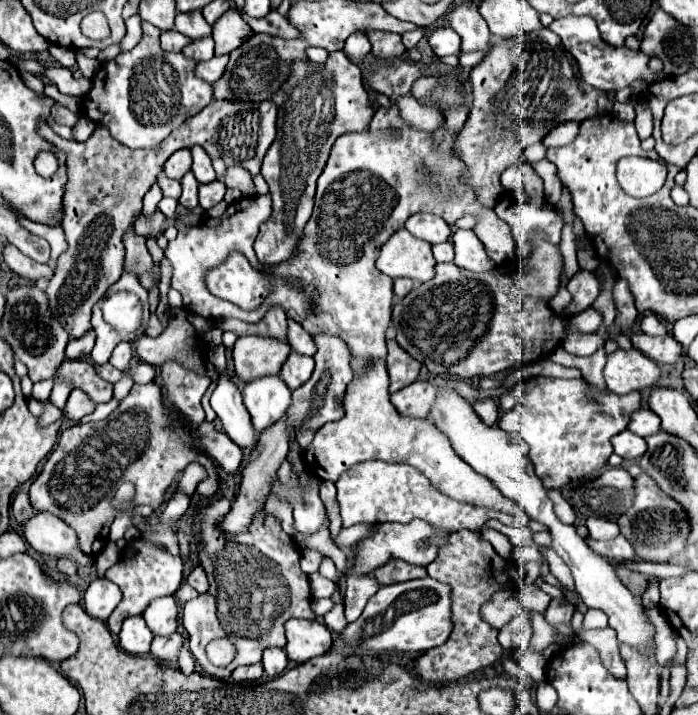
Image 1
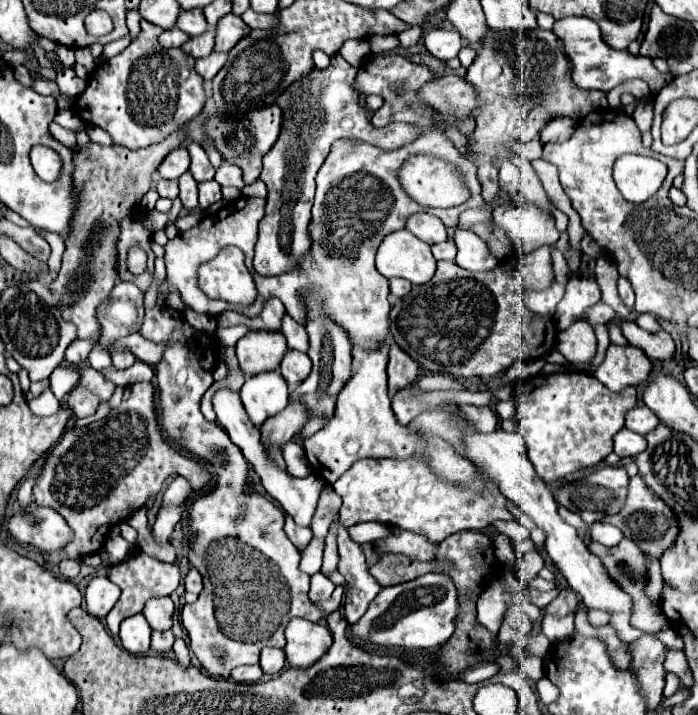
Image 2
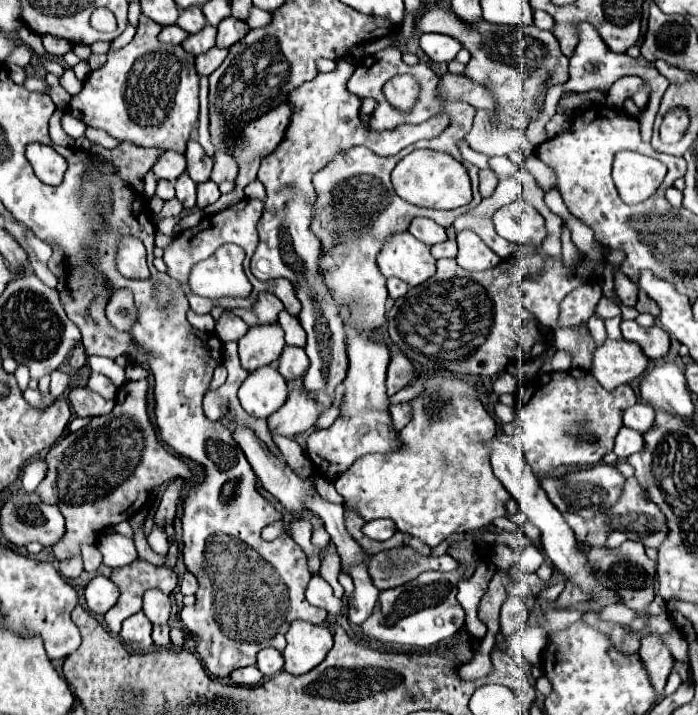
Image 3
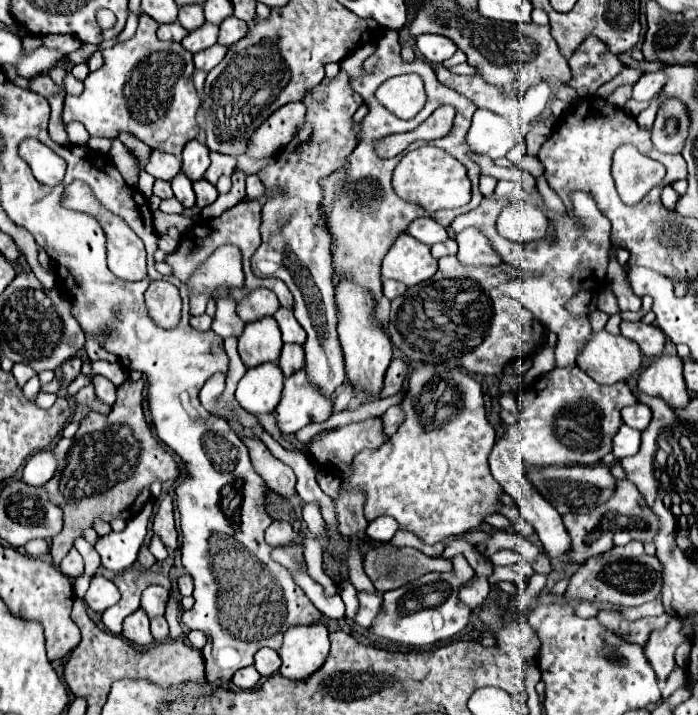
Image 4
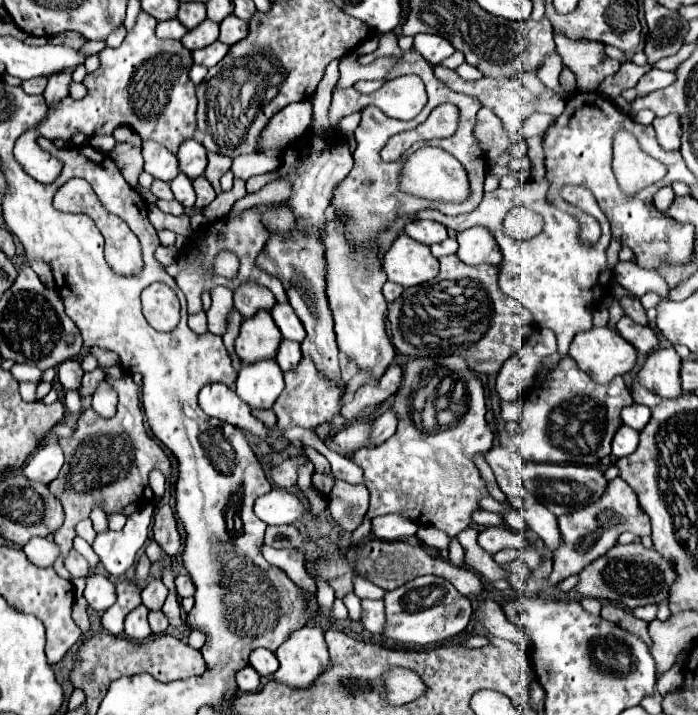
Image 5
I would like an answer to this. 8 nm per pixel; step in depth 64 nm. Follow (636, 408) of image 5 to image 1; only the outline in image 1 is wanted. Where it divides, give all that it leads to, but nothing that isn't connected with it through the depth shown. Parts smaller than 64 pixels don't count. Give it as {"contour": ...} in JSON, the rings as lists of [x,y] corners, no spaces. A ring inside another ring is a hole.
{"contour":[[[640,408],[636,410],[632,416],[630,416],[630,424],[628,424],[628,430],[642,436],[642,438],[648,438],[652,434],[656,434],[660,430],[660,418],[650,410],[650,408]]]}

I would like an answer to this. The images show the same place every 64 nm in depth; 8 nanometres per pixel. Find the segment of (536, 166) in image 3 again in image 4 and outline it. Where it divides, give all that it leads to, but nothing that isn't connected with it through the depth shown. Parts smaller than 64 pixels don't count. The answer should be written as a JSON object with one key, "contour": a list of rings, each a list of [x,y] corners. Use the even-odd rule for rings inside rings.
{"contour":[[[524,156],[518,164],[516,164],[518,168],[524,168],[524,170],[528,170],[532,176],[536,176],[536,178],[540,178],[540,176],[544,176],[544,166],[542,166],[542,162],[536,158],[536,156]]]}

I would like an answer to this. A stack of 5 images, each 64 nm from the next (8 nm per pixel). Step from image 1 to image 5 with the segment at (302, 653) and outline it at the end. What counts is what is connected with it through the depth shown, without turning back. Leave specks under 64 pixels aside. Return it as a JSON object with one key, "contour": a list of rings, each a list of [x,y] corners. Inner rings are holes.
{"contour":[[[304,626],[294,630],[276,650],[280,668],[274,680],[292,688],[308,688],[322,672],[328,670],[328,646],[320,626]]]}

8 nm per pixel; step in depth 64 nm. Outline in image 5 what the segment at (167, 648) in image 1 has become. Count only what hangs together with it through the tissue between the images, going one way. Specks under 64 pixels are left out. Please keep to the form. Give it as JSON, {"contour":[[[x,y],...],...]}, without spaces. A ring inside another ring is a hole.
{"contour":[[[150,612],[148,620],[150,620],[150,628],[152,628],[154,634],[158,634],[158,636],[160,636],[160,634],[166,634],[168,620],[166,620],[166,616],[164,616],[162,612]]]}

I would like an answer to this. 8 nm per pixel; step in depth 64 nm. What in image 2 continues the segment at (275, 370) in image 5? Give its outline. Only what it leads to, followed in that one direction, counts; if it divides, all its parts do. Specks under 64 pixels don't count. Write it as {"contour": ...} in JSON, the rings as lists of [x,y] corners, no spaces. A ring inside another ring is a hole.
{"contour":[[[262,372],[244,382],[240,390],[242,404],[254,422],[262,426],[268,418],[276,416],[288,406],[288,386],[278,372]]]}

